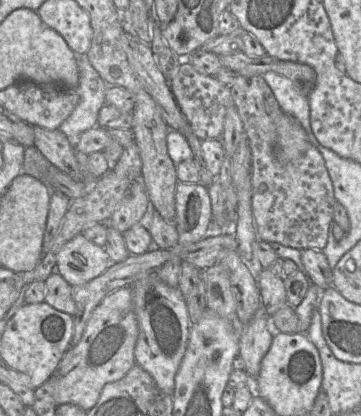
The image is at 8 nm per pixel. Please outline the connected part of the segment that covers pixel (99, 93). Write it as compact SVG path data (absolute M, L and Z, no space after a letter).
M75 54L79 68L77 93L80 99L71 115L59 126L59 130L70 139L77 139L83 132L97 126L99 111L106 104L106 90L114 86L103 81L87 54Z

